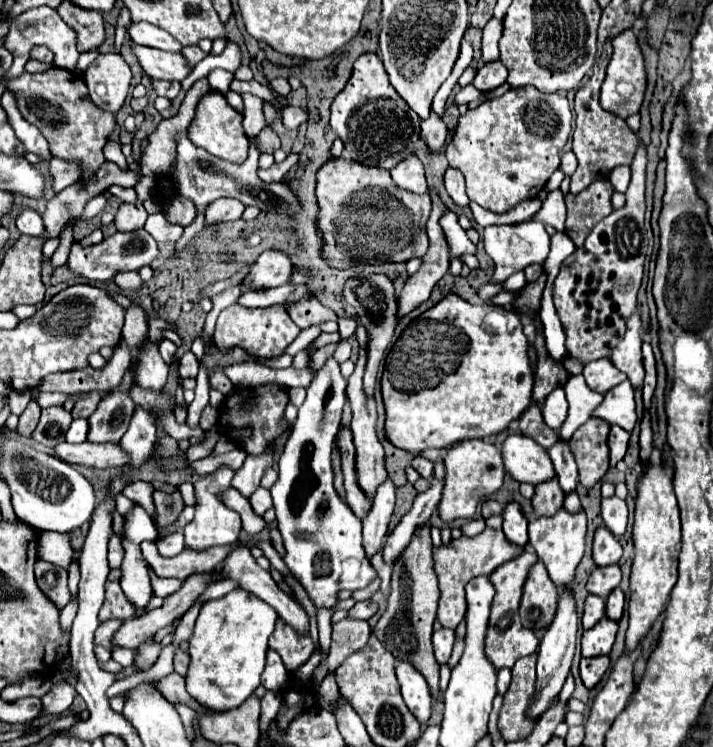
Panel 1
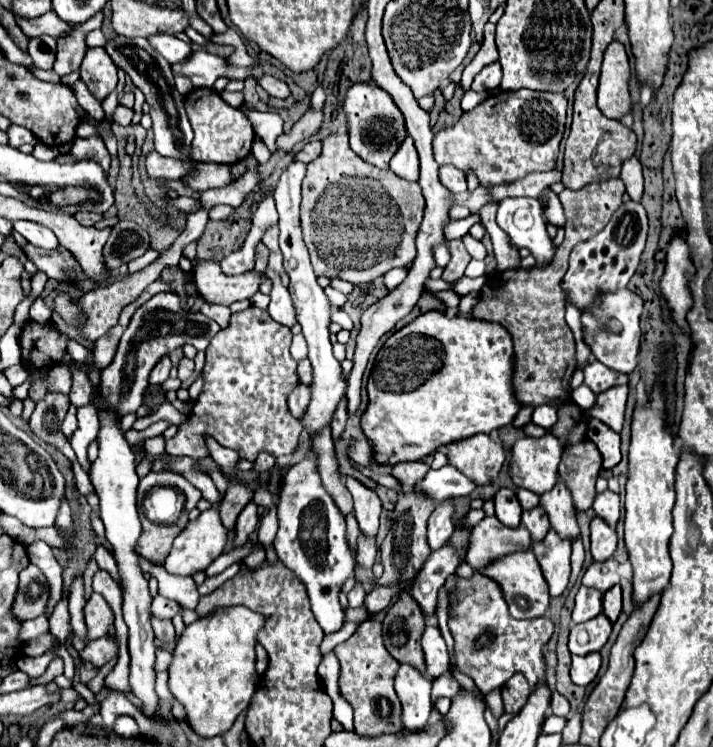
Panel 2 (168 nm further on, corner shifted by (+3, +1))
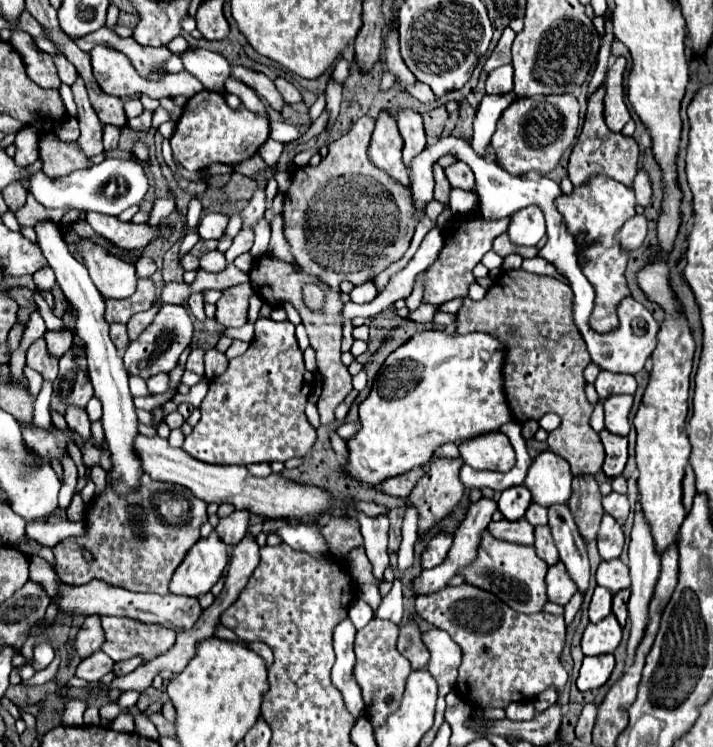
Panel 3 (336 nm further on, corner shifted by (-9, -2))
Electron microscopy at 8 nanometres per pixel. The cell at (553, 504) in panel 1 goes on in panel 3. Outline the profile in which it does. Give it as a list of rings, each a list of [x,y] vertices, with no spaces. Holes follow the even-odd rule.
[[[548,525],[536,527],[534,547],[536,547],[536,553],[540,555],[540,559],[544,559],[548,565],[558,561],[558,551],[556,551],[556,545],[554,545],[554,539],[552,539],[552,533],[550,533]]]

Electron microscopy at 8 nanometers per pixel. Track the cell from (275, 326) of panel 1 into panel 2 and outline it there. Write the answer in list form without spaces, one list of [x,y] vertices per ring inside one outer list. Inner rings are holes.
[[[250,306],[244,312],[232,314],[230,326],[220,330],[206,348],[202,392],[188,418],[178,426],[176,436],[166,440],[166,452],[202,460],[210,456],[206,446],[206,436],[210,436],[220,446],[232,448],[252,462],[260,452],[276,458],[292,454],[298,446],[302,424],[290,414],[286,404],[288,394],[298,384],[290,342],[290,328],[274,322],[266,310]]]

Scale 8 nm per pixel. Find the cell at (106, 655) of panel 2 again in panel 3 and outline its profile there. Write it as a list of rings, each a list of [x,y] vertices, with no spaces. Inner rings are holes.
[[[96,651],[90,657],[82,659],[78,669],[76,669],[76,677],[88,681],[88,683],[98,683],[106,673],[110,673],[114,667],[114,661],[108,659],[108,655],[104,651]]]

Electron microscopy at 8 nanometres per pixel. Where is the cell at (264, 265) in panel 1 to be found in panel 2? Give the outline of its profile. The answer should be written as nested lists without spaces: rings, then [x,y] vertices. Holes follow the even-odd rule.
[[[218,258],[200,260],[194,266],[196,288],[208,304],[230,306],[232,302],[252,298],[258,292],[262,280],[264,276],[258,276],[254,270],[240,276],[228,276],[220,270]]]

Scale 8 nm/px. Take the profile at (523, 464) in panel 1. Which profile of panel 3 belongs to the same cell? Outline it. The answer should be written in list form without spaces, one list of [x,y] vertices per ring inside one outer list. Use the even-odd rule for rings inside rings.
[[[542,451],[530,465],[524,485],[532,493],[532,501],[542,507],[566,503],[570,499],[572,471],[566,459],[552,451]]]

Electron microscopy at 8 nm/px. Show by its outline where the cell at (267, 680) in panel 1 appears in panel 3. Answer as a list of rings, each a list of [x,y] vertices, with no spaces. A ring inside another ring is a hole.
[[[246,643],[252,651],[256,651],[264,661],[266,665],[272,665],[274,663],[274,655],[272,655],[272,649],[266,645],[266,643]]]

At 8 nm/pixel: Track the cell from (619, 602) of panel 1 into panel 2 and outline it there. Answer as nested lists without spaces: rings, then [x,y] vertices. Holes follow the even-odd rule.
[[[616,584],[614,588],[610,588],[604,598],[602,598],[602,612],[610,622],[616,622],[618,614],[622,610],[622,594],[620,594],[620,586]]]

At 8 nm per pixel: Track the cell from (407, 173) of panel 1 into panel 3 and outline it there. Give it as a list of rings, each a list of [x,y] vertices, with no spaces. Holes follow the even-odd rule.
[[[416,111],[398,113],[398,127],[404,137],[404,163],[410,165],[416,155],[426,149],[426,133],[422,125],[422,117]]]

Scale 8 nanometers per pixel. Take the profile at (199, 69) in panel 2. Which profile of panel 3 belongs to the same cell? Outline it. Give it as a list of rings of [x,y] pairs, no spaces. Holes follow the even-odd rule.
[[[232,65],[230,77],[246,83],[248,87],[252,87],[272,109],[280,111],[284,107],[284,101],[280,99],[280,93],[276,91],[274,83],[264,73],[254,71],[254,69],[248,69],[248,67],[242,67],[242,65]]]

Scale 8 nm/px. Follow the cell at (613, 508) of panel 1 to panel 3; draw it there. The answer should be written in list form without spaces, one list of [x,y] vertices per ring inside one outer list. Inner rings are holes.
[[[612,491],[608,497],[602,499],[602,505],[604,505],[604,511],[608,515],[612,515],[620,525],[624,525],[624,521],[630,515],[630,505],[628,505],[628,497],[626,495],[620,495],[620,493]]]

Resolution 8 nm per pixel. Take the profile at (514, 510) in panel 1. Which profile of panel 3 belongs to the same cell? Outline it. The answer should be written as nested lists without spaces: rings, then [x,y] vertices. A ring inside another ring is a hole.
[[[516,485],[516,487],[500,493],[498,509],[502,511],[504,519],[508,519],[508,521],[518,521],[518,519],[522,519],[522,517],[526,515],[530,503],[532,503],[530,491],[528,491],[524,485]]]

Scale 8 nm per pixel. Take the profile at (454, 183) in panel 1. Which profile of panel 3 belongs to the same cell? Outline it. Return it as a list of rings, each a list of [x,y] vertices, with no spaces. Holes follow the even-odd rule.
[[[458,161],[458,163],[450,165],[450,167],[446,167],[444,171],[446,171],[446,177],[448,177],[452,187],[458,187],[458,189],[464,189],[464,191],[472,191],[472,185],[476,181],[474,181],[472,169],[466,163]]]

